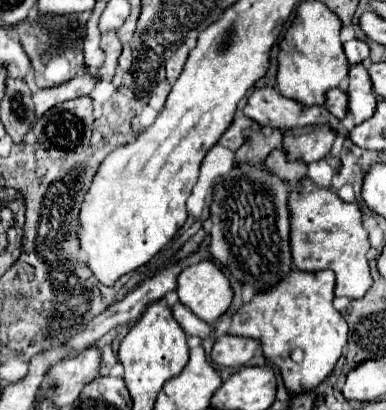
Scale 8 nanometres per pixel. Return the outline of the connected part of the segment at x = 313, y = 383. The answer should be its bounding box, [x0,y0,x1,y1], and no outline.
[228,270,348,394]

